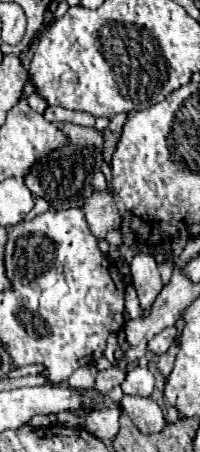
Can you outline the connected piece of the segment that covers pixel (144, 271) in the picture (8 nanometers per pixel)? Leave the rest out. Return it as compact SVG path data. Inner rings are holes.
M138 254L130 262L134 288L138 292L140 304L144 308L144 316L150 312L152 302L156 300L158 292L162 290L162 280L158 274L158 264L150 254Z

